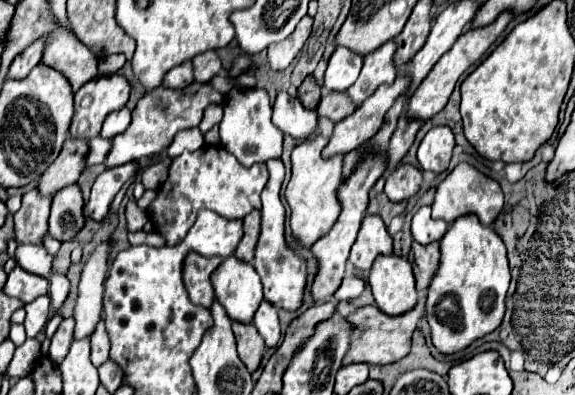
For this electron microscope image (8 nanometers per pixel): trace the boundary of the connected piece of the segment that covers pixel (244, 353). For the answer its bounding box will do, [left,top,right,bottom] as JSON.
[232,322,266,372]

